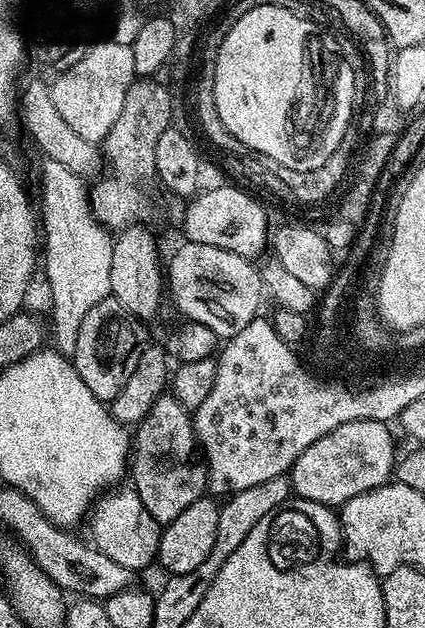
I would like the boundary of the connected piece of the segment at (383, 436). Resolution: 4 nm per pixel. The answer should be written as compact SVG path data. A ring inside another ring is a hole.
M375 420L339 424L335 432L327 432L297 457L287 474L292 493L305 502L340 508L347 500L385 485L395 474L393 434L389 429L386 423Z

